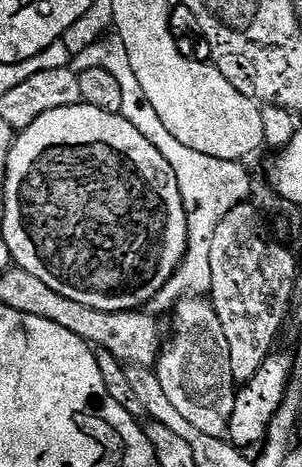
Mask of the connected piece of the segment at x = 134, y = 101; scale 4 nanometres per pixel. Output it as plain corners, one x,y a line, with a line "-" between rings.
108,35
90,48
83,49
82,53
72,56
70,67
78,73
87,69
107,69
107,73
119,81
119,89
123,89
123,109
120,114
131,121
131,125
135,125
135,129
139,129
139,133
143,133
143,137
147,137
147,141
151,141
159,153
163,153
163,158
167,160
167,165
171,165
179,181
179,193
187,213
189,248
185,251
180,269
147,305
148,314
161,317
168,307
169,310
176,308
183,299
208,296
211,289
211,241
215,241
215,229
219,229
219,223
223,217
227,217
227,213
231,213
231,209
250,198
249,190
253,183
249,180
246,164
236,159
207,157
207,153
195,153
195,149
187,149
187,145
175,141
175,137
167,133
167,125
159,121
159,113
151,109
147,93
143,93
143,85
139,85
135,69
131,69
126,46
116,35

